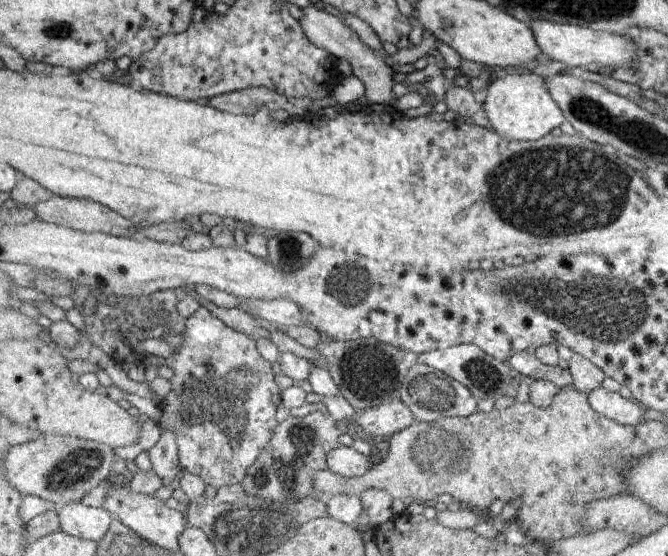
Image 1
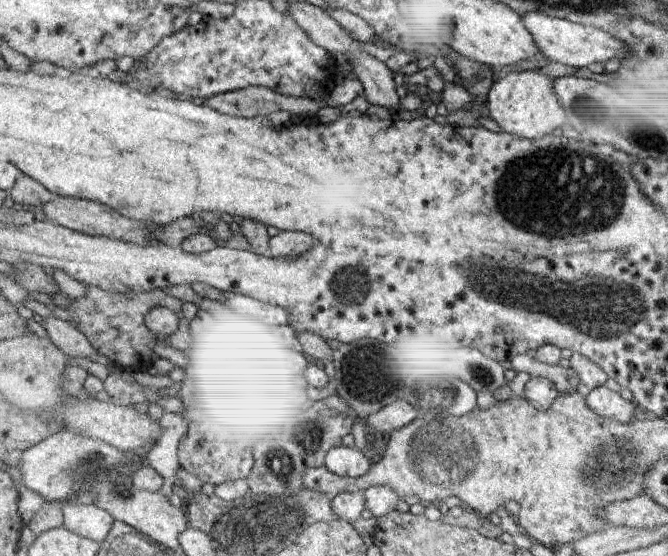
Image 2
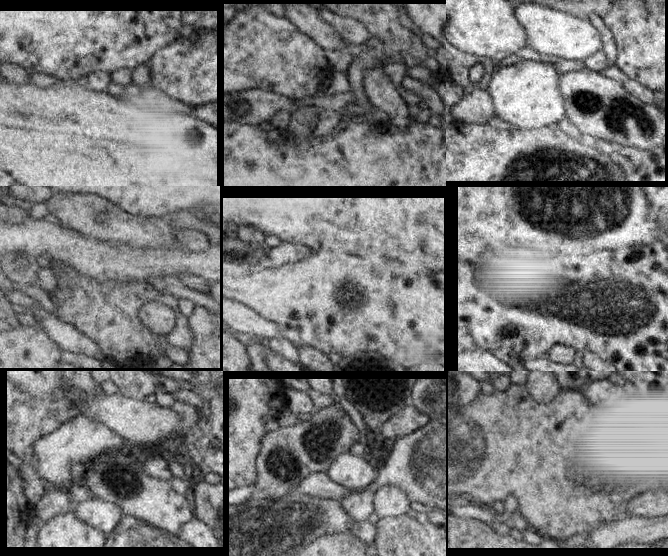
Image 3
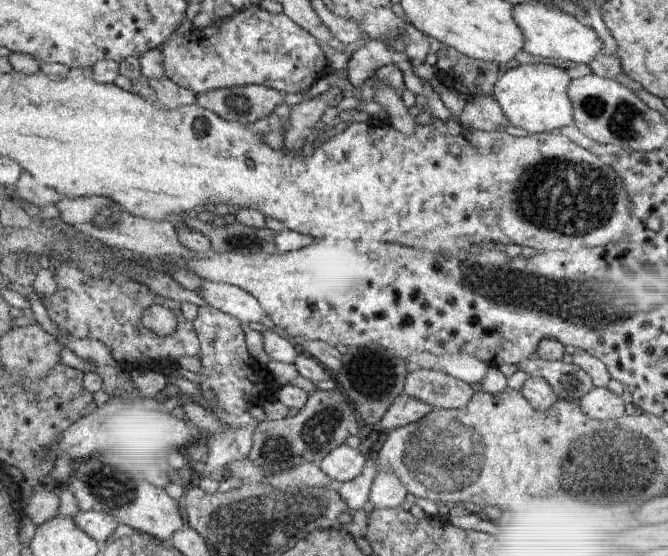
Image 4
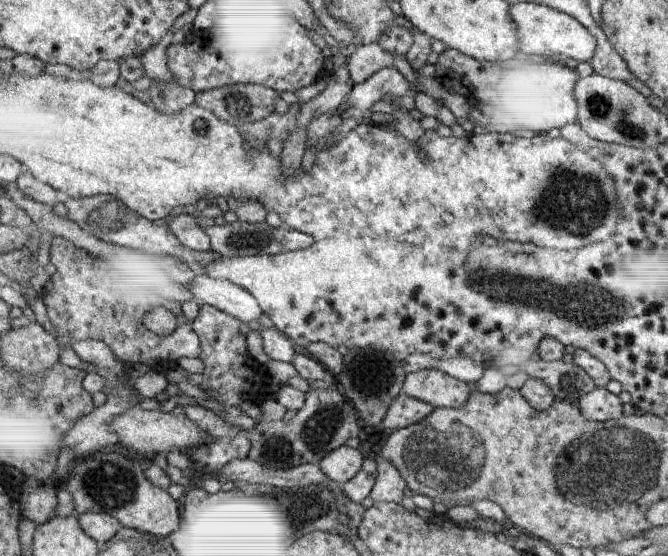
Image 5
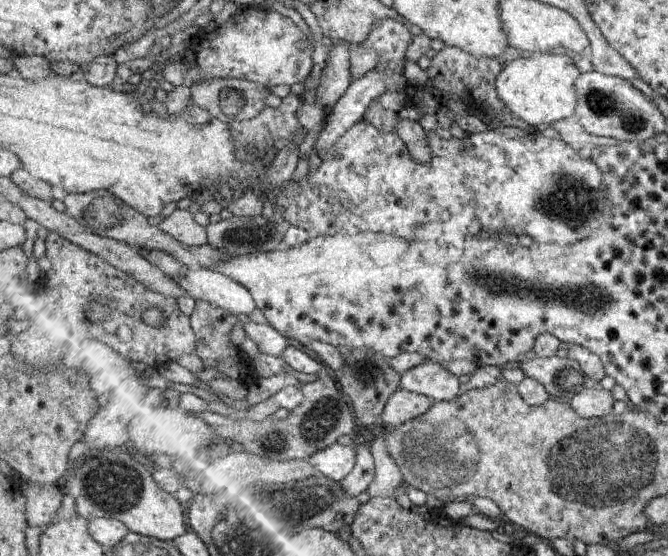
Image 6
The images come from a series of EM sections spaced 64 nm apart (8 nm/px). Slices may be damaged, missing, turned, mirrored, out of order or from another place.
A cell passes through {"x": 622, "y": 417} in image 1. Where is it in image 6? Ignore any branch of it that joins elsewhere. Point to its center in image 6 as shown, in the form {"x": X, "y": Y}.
{"x": 595, "y": 403}

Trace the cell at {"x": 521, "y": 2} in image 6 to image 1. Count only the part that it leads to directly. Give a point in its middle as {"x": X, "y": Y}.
{"x": 576, "y": 45}

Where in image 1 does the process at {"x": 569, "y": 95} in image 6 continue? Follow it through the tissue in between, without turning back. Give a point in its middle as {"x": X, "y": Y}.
{"x": 520, "y": 106}

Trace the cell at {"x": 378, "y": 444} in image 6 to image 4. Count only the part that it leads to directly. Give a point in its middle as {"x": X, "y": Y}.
{"x": 388, "y": 492}

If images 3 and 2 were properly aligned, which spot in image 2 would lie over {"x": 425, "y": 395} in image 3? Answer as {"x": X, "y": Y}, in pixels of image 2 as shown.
{"x": 419, "y": 388}

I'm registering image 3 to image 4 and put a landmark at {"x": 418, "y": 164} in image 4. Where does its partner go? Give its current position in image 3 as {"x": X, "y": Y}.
{"x": 419, "y": 167}

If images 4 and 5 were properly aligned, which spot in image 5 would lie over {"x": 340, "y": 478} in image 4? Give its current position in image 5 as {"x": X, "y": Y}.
{"x": 340, "y": 478}

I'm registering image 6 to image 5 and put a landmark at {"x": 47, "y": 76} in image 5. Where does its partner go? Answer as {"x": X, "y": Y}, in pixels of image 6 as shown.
{"x": 42, "y": 72}

